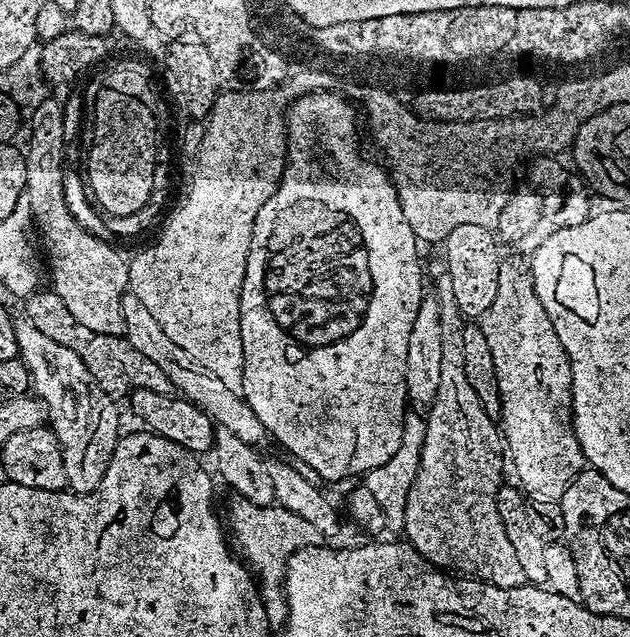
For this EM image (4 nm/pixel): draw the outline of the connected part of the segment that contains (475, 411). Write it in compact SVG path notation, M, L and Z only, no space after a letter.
M438 258L426 264L425 275L430 286L431 283L435 286L433 294L441 309L441 385L437 385L437 397L428 410L431 412L425 415L425 441L417 477L413 477L413 485L409 488L409 501L405 501L402 534L418 555L440 569L450 569L498 587L521 587L527 583L527 578L505 533L505 525L501 525L501 513L497 511L497 493L505 483L505 440L496 420L485 413L481 401L477 401L477 393L473 393L465 377L465 356L461 345L465 341L468 320L457 305L457 297L453 297L453 280L449 278L447 260Z

